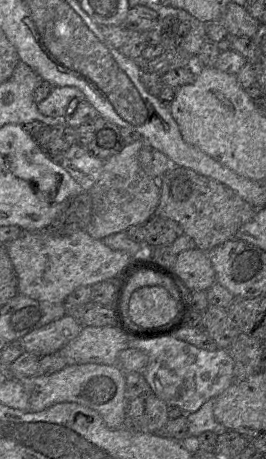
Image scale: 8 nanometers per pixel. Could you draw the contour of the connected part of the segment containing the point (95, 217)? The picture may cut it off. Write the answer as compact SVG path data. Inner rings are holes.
M140 138L103 160L102 172L88 191L92 199L92 217L86 231L92 238L102 241L113 233L125 231L131 225L143 225L156 214L158 181L146 174L138 161L138 153L144 144Z

